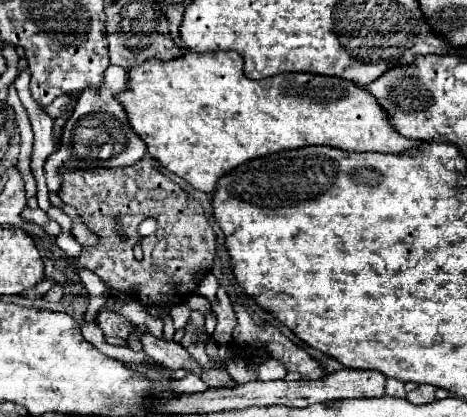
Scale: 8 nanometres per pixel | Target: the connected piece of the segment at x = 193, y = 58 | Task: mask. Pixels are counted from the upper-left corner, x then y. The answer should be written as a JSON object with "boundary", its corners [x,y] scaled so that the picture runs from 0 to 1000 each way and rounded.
{"boundary":[[[398,125],[360,149],[338,149],[325,139],[278,163],[270,216],[248,225],[253,245],[274,273],[283,312],[308,336],[317,369],[355,408],[394,427],[420,456],[454,465],[475,417],[531,388],[535,379],[668,345],[698,345],[745,365],[835,369],[857,369],[899,350],[899,341],[857,326],[839,307],[805,235],[758,197],[634,173],[565,192],[535,192],[522,182],[518,158],[522,149],[510,125]]]}

